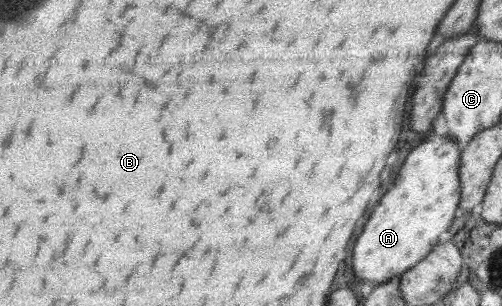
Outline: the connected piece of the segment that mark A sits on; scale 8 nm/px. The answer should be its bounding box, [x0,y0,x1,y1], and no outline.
[352,132,462,287]

